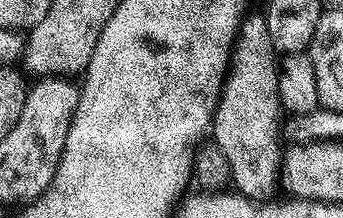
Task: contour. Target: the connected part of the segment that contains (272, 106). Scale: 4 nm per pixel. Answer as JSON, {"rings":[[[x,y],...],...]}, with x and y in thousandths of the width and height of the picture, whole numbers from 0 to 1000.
{"rings":[[[767,73],[720,87],[703,133],[703,165],[691,179],[688,225],[679,234],[679,275],[671,294],[665,358],[656,362],[656,404],[644,417],[641,472],[630,486],[630,528],[618,541],[612,615],[627,670],[671,734],[676,775],[673,849],[714,908],[738,927],[781,927],[802,913],[805,849],[822,835],[822,491],[810,440],[810,252],[799,202],[787,202],[787,147],[776,128]]]}

